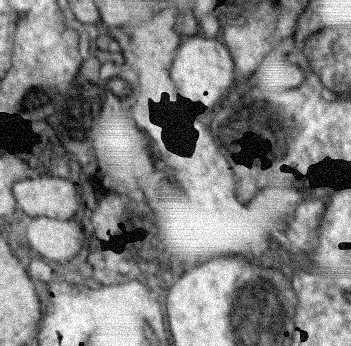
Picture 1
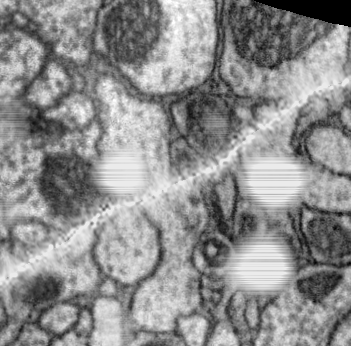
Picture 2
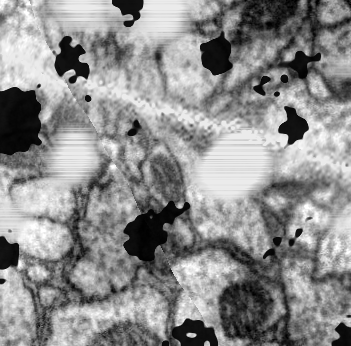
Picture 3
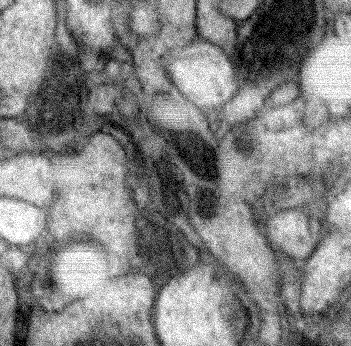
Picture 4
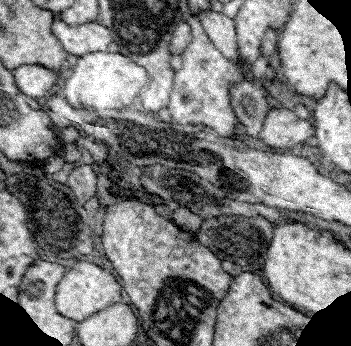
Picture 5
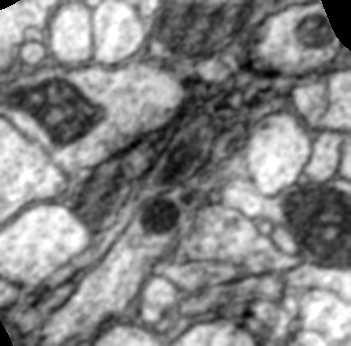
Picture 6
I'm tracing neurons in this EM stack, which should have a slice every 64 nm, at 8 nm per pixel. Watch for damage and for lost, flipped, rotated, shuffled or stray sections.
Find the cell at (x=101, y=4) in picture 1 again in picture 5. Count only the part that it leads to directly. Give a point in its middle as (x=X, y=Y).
(x=36, y=81)

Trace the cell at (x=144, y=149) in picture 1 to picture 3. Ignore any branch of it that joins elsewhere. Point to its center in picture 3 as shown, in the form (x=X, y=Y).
(x=134, y=154)

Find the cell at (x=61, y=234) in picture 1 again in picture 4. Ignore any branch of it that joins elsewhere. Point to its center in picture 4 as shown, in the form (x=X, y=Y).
(x=20, y=223)

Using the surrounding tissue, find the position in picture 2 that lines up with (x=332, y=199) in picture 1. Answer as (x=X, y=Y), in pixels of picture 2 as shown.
(x=11, y=102)

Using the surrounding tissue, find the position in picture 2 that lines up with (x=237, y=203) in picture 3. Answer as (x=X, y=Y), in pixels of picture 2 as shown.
(x=118, y=127)

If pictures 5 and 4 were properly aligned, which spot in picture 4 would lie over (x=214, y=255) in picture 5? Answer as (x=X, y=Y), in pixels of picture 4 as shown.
(x=138, y=244)

